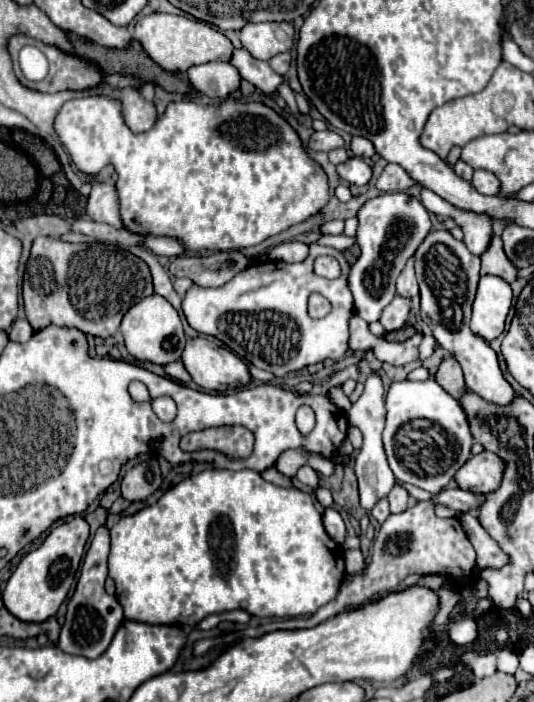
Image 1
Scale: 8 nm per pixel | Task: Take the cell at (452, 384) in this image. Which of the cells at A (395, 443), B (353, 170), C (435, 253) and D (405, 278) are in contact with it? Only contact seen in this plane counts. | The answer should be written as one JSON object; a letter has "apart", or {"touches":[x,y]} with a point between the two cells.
{"A":{"touches":[445,389]},"B":"apart","C":{"touches":[461,369]},"D":"apart"}

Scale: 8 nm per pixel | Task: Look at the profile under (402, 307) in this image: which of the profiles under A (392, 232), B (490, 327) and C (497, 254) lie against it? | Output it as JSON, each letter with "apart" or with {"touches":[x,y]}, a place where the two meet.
{"A":{"touches":[386,306]},"B":"apart","C":"apart"}

